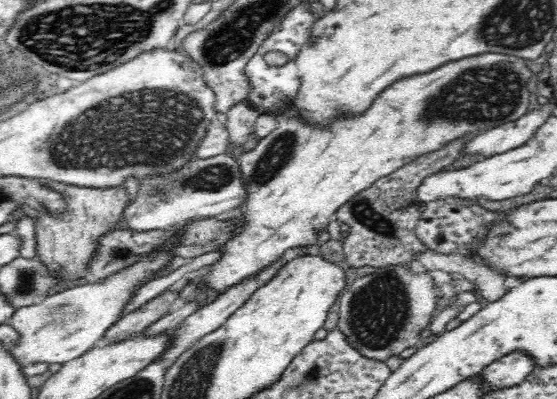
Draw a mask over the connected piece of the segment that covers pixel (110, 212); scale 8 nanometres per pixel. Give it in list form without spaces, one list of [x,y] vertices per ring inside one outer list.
[[[54,181],[44,185],[57,189],[68,202],[66,213],[49,213],[49,211],[40,210],[34,224],[38,260],[55,281],[44,295],[50,297],[74,286],[74,283],[78,283],[84,277],[90,278],[88,267],[99,255],[100,237],[107,235],[110,231],[123,228],[122,219],[124,219],[126,207],[131,203],[131,196],[126,188],[112,190],[78,188],[78,186],[74,188],[72,185]]]

